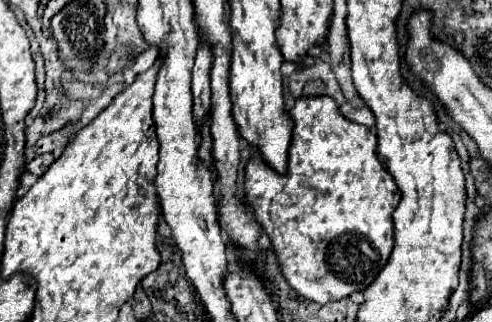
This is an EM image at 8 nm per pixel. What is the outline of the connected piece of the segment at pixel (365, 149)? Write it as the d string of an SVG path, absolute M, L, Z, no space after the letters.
M300 96L296 100L296 104L288 110L288 116L294 122L292 128L292 140L290 140L290 148L288 148L288 172L286 174L276 174L276 170L272 170L258 152L252 152L248 164L246 164L246 174L244 174L244 198L246 204L254 210L256 222L262 226L262 230L268 234L270 242L272 242L272 250L276 254L278 266L282 276L286 278L286 282L290 284L290 288L312 300L318 304L328 304L332 300L342 300L346 296L350 296L354 290L364 290L380 272L380 268L386 264L392 246L394 246L394 222L392 222L392 212L396 210L398 202L400 202L400 190L392 178L392 174L384 168L384 164L378 160L376 156L376 134L356 122L350 122L348 118L344 118L338 110L338 104L330 98L330 96Z

